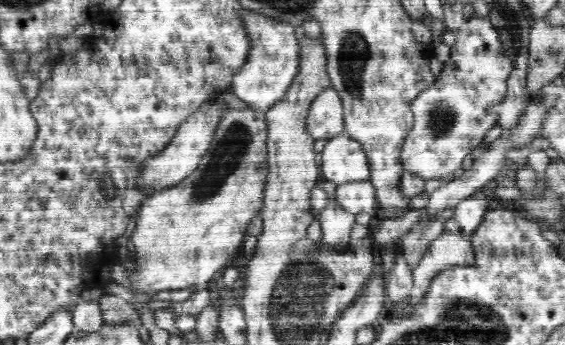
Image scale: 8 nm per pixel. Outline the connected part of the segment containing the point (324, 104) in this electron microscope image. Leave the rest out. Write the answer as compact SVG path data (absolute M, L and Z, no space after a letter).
M332 86L323 89L308 109L306 119L308 135L313 140L331 140L344 134L344 109L342 98Z

